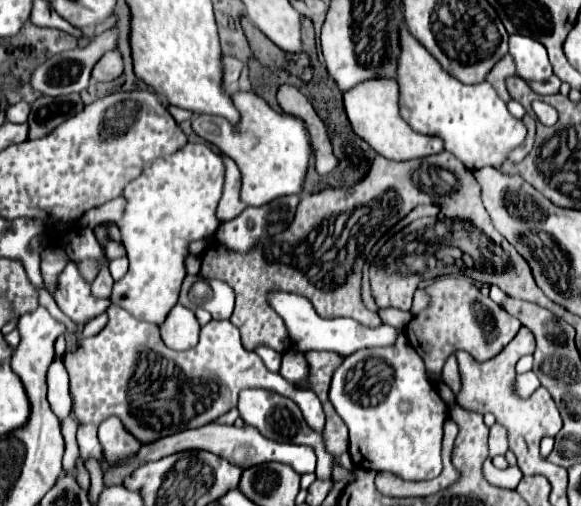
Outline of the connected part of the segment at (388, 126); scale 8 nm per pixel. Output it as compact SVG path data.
M367 79L363 83L357 83L357 87L343 93L343 101L353 131L361 139L365 139L379 155L393 161L407 161L443 151L441 139L415 133L403 121L403 117L399 115L399 87L395 79Z

